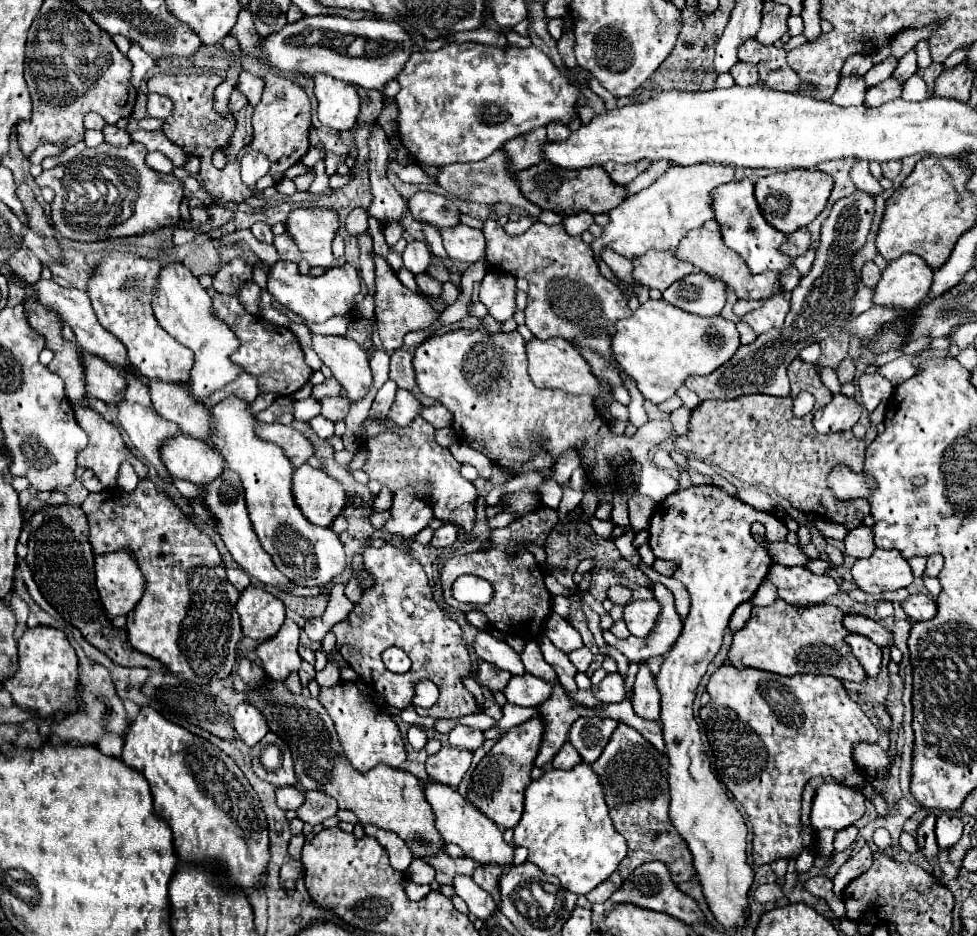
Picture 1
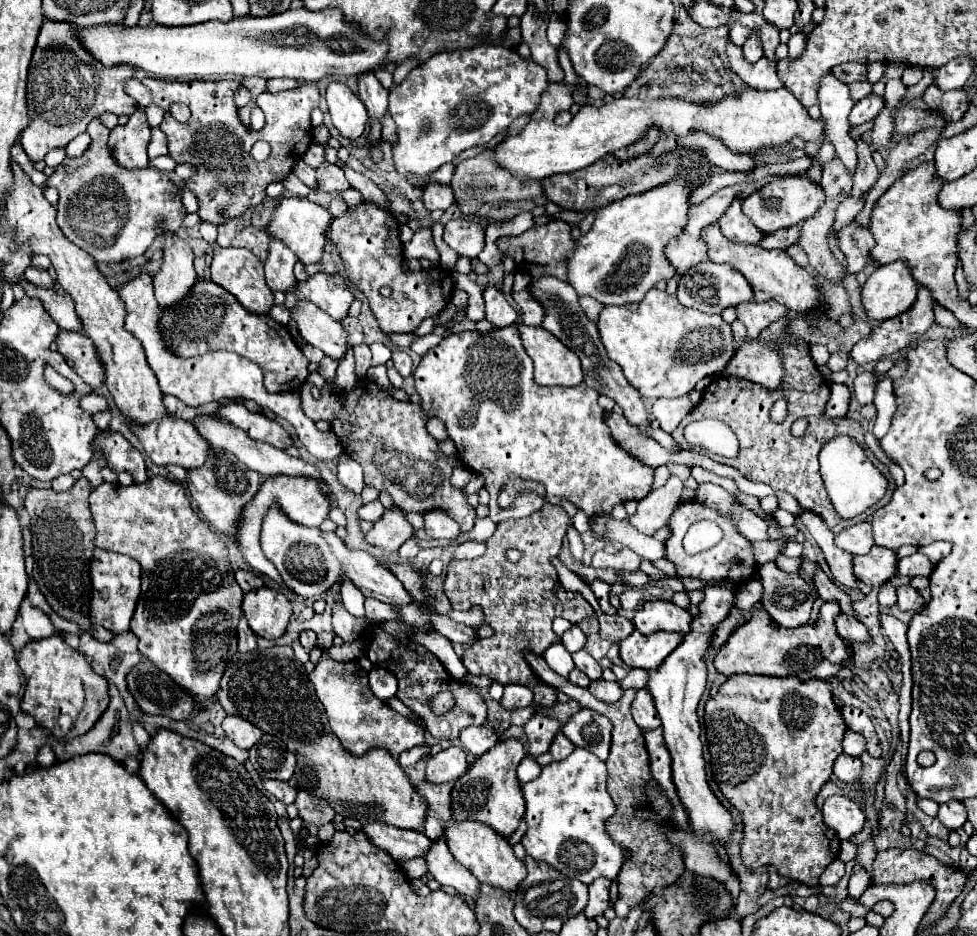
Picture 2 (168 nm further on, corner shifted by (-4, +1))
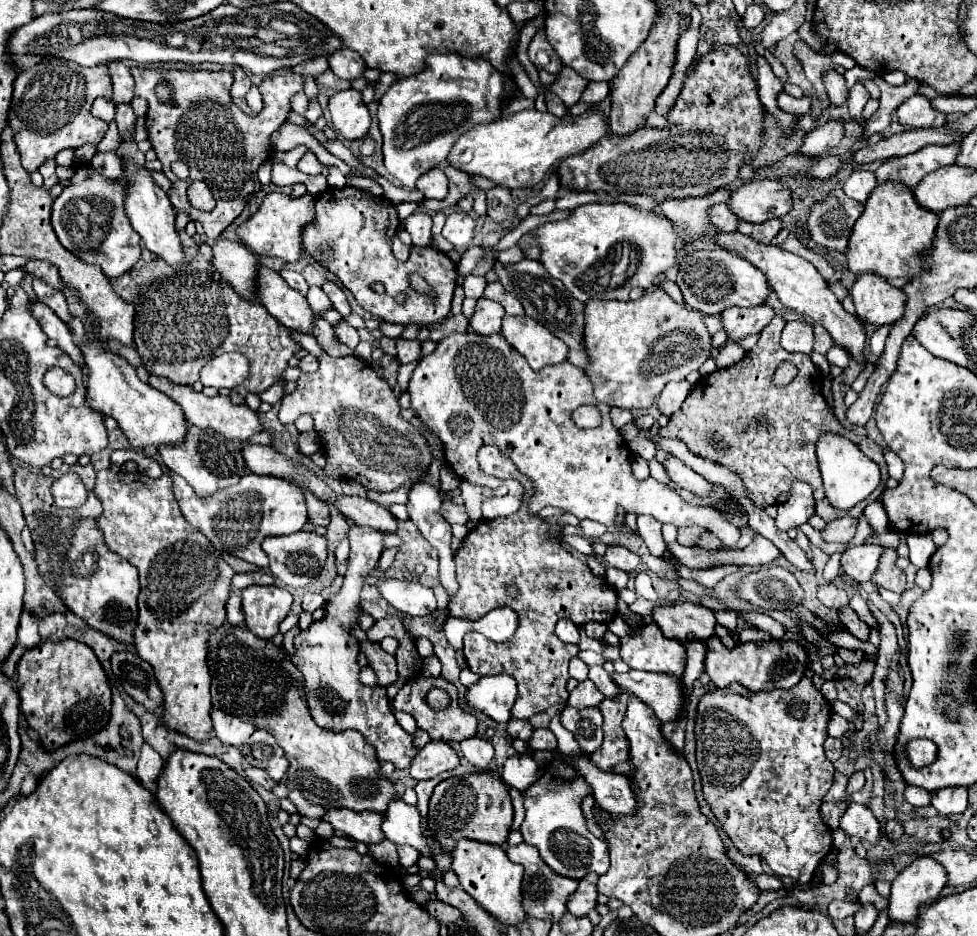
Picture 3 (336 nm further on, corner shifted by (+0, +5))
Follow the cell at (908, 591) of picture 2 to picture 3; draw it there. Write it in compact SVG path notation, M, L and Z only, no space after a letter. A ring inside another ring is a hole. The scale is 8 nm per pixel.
M884 548L884 554L880 558L880 566L876 570L876 574L872 576L872 582L886 588L886 590L892 590L896 594L902 594L906 590L906 576L902 574L902 570L898 570L894 566L894 560L896 560L896 550L892 548Z

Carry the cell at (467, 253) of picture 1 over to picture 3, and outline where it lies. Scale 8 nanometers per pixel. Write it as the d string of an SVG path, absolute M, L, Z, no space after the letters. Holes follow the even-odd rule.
M454 212L446 218L442 236L454 244L454 248L464 250L472 244L474 238L474 226L476 222L472 220L472 216L468 216L466 212Z

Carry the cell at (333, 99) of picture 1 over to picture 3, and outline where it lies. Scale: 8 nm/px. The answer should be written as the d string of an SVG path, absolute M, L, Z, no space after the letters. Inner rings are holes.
M354 88L340 90L328 100L334 130L344 140L360 140L370 128L370 114L362 100L362 94Z

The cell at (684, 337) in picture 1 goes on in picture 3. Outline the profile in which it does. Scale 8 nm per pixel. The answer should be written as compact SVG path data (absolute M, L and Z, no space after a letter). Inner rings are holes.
M654 290L640 300L618 302L618 300L590 300L586 302L586 326L584 344L592 366L588 378L594 384L594 396L600 402L620 408L648 408L654 398L662 392L668 382L680 382L690 372L700 370L700 366L710 358L712 334L706 330L704 314L690 310L686 304L674 302L664 290Z

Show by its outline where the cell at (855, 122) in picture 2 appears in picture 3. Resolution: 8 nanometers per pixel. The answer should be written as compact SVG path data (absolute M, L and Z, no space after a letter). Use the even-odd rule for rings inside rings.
M830 120L824 126L818 126L804 136L800 152L808 156L820 156L830 148L834 148L842 140L842 136L844 136L844 122Z

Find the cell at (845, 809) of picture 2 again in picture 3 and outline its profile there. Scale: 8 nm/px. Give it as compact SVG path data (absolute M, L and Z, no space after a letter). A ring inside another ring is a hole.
M848 804L846 812L840 816L840 830L848 836L868 840L870 844L876 844L880 838L880 824L864 804Z

